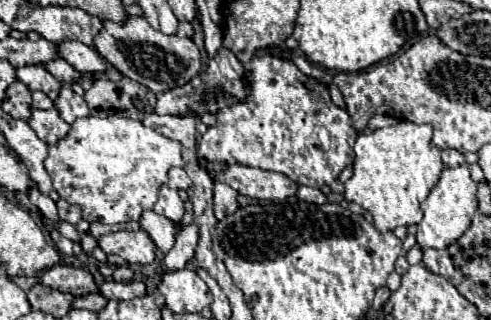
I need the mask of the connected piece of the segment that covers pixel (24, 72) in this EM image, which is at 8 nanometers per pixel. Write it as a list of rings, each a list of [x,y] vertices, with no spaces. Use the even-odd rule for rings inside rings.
[[[26,65],[26,67],[20,67],[16,69],[16,77],[18,81],[22,81],[30,91],[44,91],[52,101],[58,97],[58,91],[62,87],[62,83],[52,77],[44,67],[40,65]]]

